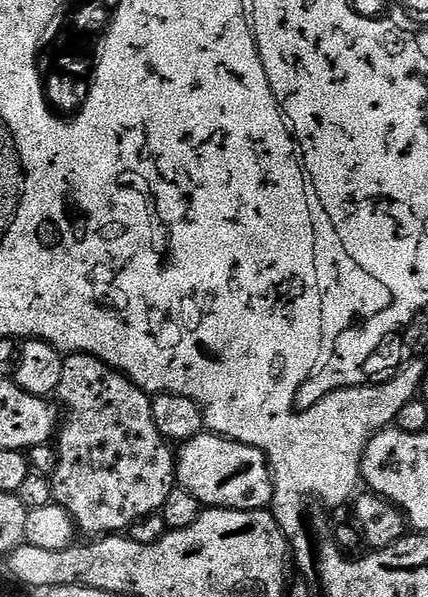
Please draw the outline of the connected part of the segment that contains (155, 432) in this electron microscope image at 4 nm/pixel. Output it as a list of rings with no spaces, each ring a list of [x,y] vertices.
[[[70,354],[65,357],[62,365],[62,381],[61,387],[71,388],[72,391],[66,396],[66,404],[70,407],[70,418],[61,425],[60,431],[56,436],[56,445],[58,444],[58,468],[66,475],[66,507],[67,513],[82,516],[91,516],[92,519],[87,522],[86,528],[90,534],[122,534],[127,531],[126,527],[129,524],[134,524],[137,520],[142,520],[145,516],[161,513],[162,508],[165,506],[165,500],[168,498],[171,491],[176,488],[174,482],[174,452],[172,449],[171,441],[163,436],[162,431],[156,426],[154,421],[154,405],[151,397],[147,395],[143,389],[139,388],[129,376],[118,371],[117,368],[111,368],[110,365],[98,359],[96,356],[89,354]]]

